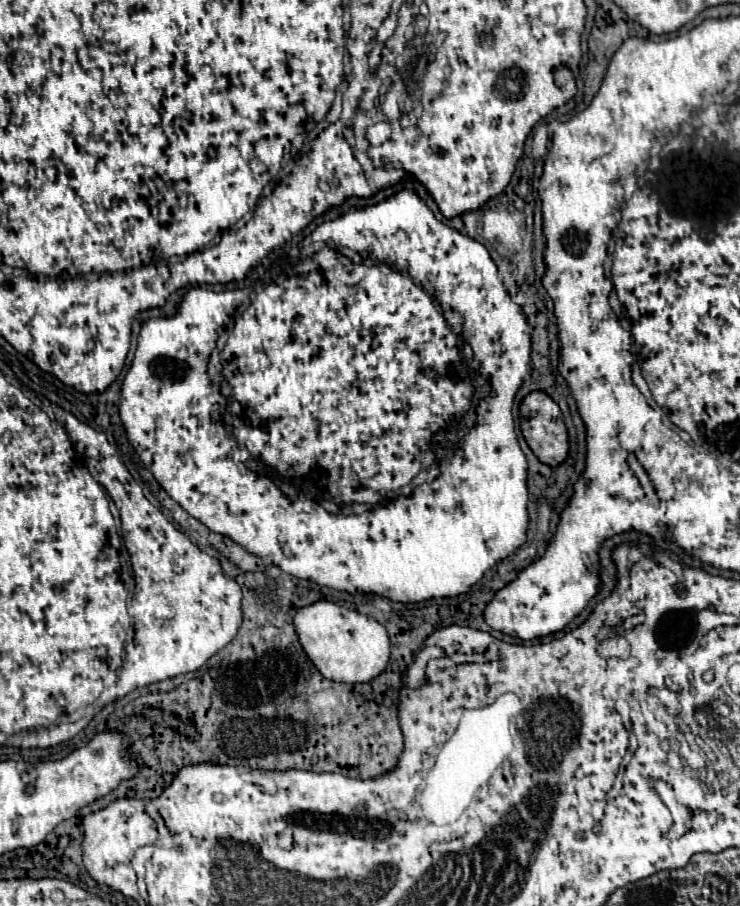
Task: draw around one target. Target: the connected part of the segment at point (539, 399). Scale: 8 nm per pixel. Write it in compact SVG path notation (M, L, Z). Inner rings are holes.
M530 392L520 404L520 420L522 420L520 424L522 434L528 446L532 448L534 456L552 468L560 466L568 456L568 428L564 424L564 416L558 404L546 392Z

